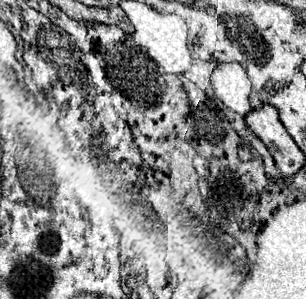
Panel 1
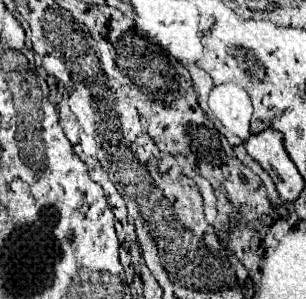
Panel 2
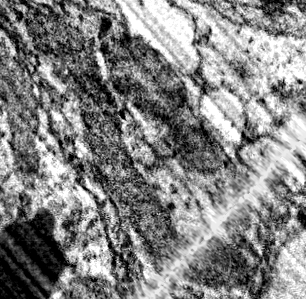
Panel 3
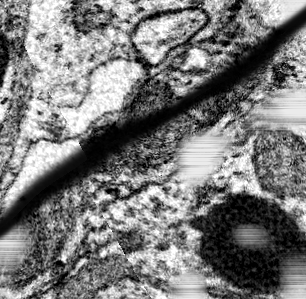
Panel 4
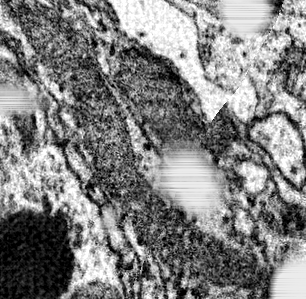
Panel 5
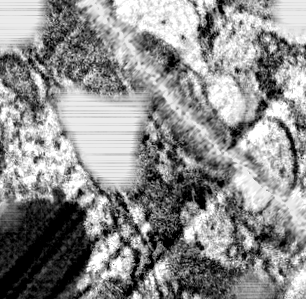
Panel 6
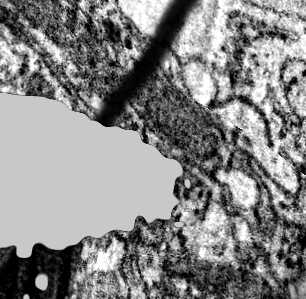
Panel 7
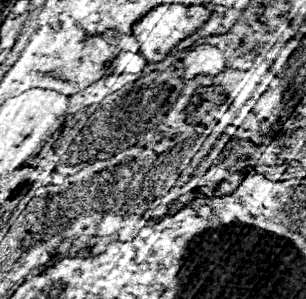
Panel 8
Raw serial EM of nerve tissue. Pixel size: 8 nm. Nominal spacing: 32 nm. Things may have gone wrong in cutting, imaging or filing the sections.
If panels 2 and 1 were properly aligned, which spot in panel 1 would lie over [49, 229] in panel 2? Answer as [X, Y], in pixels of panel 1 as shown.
[50, 254]

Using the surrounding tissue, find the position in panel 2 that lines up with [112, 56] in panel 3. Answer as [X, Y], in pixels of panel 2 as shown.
[118, 48]

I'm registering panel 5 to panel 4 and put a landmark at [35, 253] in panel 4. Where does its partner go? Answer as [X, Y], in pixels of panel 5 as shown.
[50, 41]

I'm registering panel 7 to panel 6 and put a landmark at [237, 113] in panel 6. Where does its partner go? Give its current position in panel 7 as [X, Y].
[207, 93]

